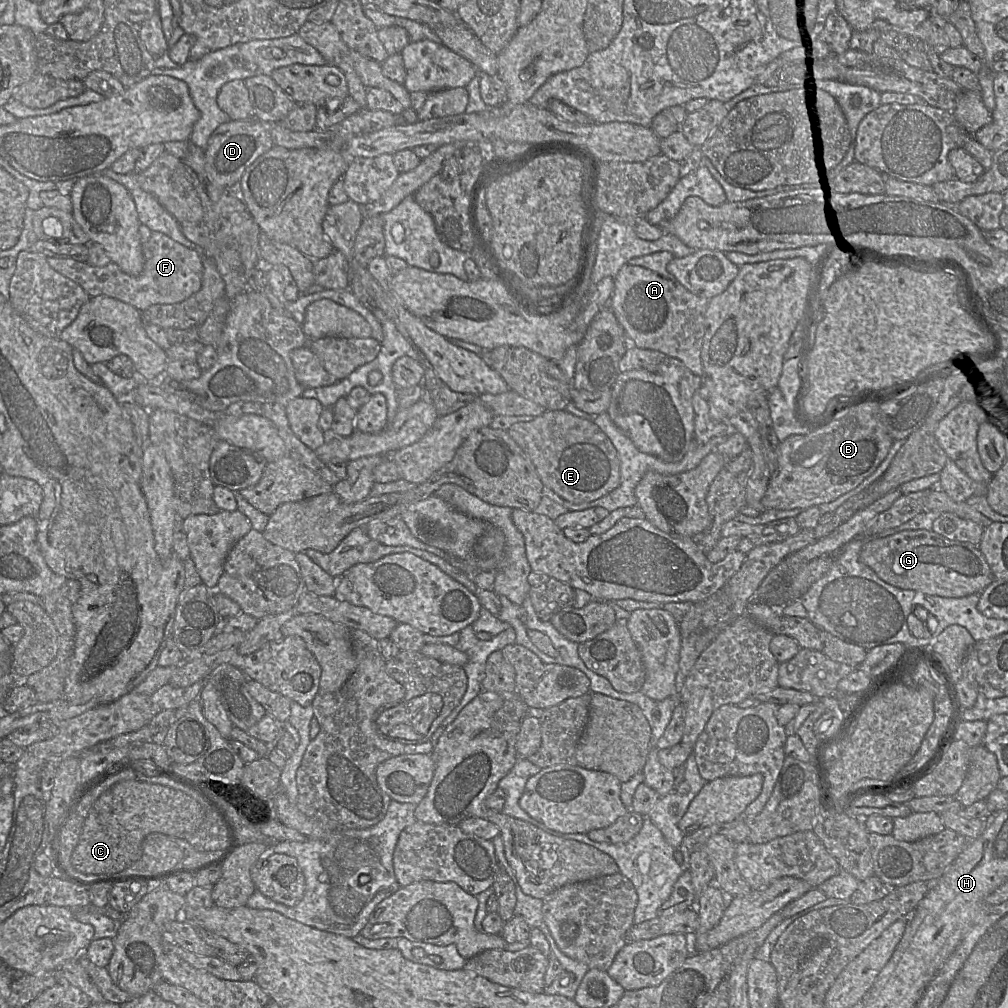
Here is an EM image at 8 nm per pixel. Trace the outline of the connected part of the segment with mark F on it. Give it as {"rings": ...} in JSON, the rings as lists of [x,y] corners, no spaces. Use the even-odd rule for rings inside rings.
{"rings":[[[152,231],[150,239],[142,244],[144,268],[138,276],[124,273],[114,262],[97,267],[72,258],[46,257],[46,260],[58,273],[79,284],[90,297],[106,295],[143,312],[156,304],[180,303],[200,290],[204,253],[199,249],[187,248],[161,232]]]}

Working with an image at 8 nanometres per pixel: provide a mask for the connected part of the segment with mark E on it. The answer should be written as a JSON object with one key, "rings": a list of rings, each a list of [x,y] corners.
{"rings":[[[546,410],[542,414],[533,417],[529,421],[517,422],[512,424],[507,430],[509,436],[519,445],[519,447],[526,453],[526,455],[532,461],[544,487],[552,490],[555,494],[571,503],[577,504],[597,500],[614,490],[620,482],[620,466],[617,451],[609,440],[609,438],[604,434],[604,432],[599,428],[599,426],[597,426],[593,422],[593,418],[593,416],[592,420],[579,418],[566,410]]]}

